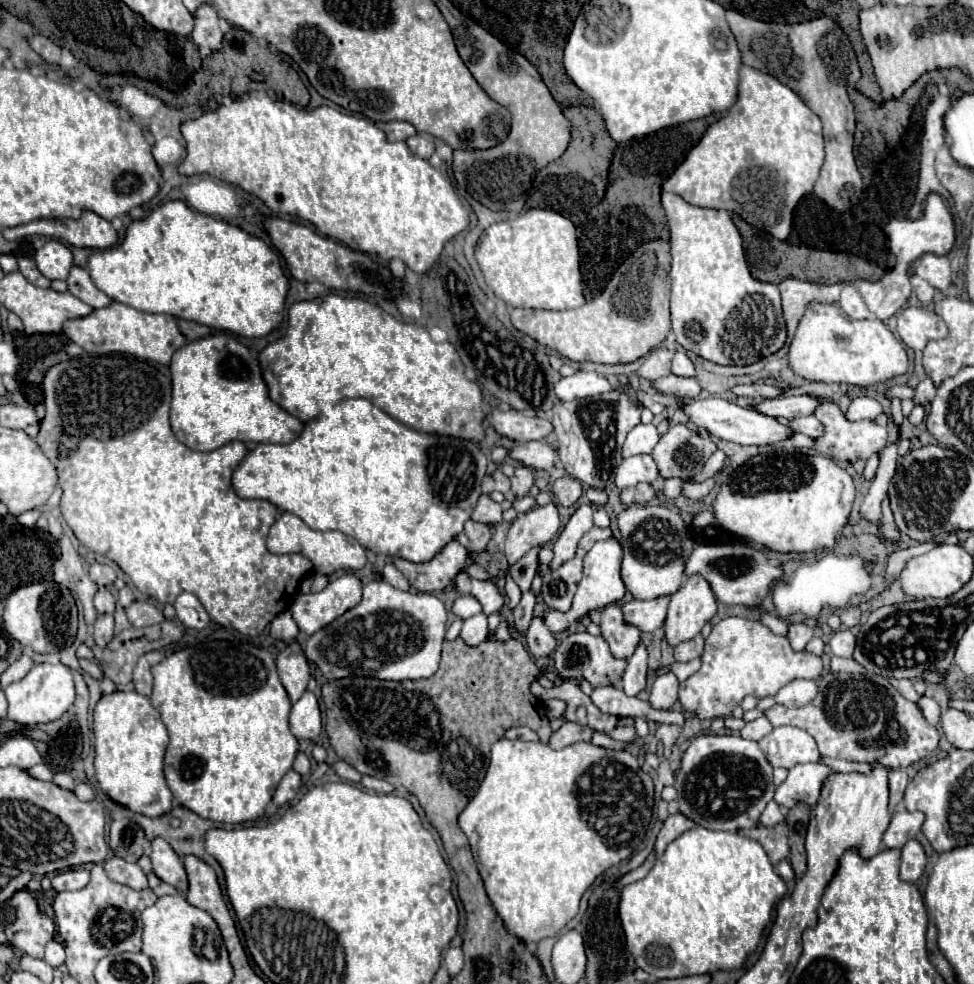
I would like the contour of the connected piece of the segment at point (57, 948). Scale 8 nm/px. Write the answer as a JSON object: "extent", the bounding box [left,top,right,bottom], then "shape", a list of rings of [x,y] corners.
{"extent":[44,940,64,968],"shape":[[[52,940],[52,942],[48,942],[48,946],[46,946],[46,956],[44,956],[44,960],[50,964],[50,966],[54,966],[54,968],[58,968],[60,964],[64,964],[64,946],[60,944],[60,942],[56,942],[56,940]]]}

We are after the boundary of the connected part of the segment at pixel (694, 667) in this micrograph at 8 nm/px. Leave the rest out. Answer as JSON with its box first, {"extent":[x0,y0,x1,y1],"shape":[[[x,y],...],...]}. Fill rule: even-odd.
{"extent":[656,658,700,682],"shape":[[[694,658],[694,660],[690,660],[690,662],[686,662],[686,664],[680,664],[680,662],[676,662],[676,664],[672,664],[672,666],[668,666],[668,668],[658,668],[656,672],[658,674],[662,674],[662,672],[674,672],[676,674],[676,678],[680,680],[680,682],[684,682],[686,678],[690,678],[694,672],[698,672],[700,670],[700,658]]]}

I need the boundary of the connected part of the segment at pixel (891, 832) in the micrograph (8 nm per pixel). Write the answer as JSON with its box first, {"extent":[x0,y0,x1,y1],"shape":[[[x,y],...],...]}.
{"extent":[884,808,924,848],"shape":[[[900,808],[896,814],[892,814],[890,826],[884,832],[884,846],[886,848],[902,848],[904,842],[916,838],[916,834],[922,830],[924,814],[910,812],[906,808]]]}

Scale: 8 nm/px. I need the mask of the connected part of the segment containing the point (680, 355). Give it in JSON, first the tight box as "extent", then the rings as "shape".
{"extent":[672,350,694,376],"shape":[[[676,350],[674,354],[674,360],[672,360],[672,372],[676,376],[694,376],[694,364],[692,360],[688,358],[688,354],[684,350]]]}

